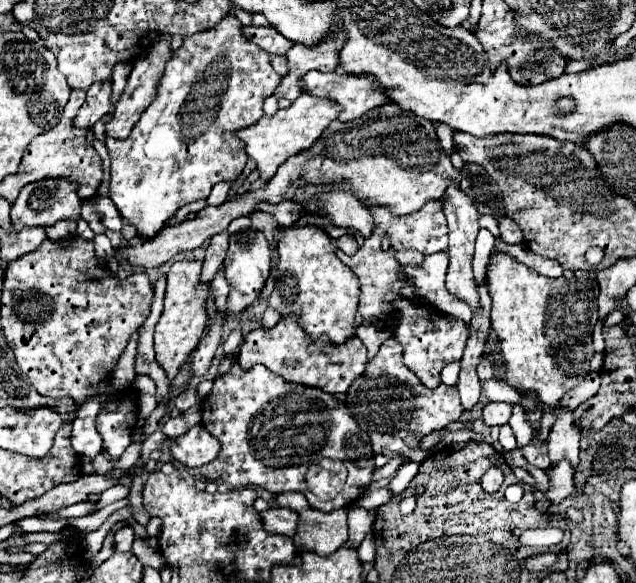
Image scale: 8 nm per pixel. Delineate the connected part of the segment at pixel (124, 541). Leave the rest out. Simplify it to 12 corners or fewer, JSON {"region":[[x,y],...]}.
{"region":[[125,524],[115,534],[117,552],[129,552],[135,530]]}

